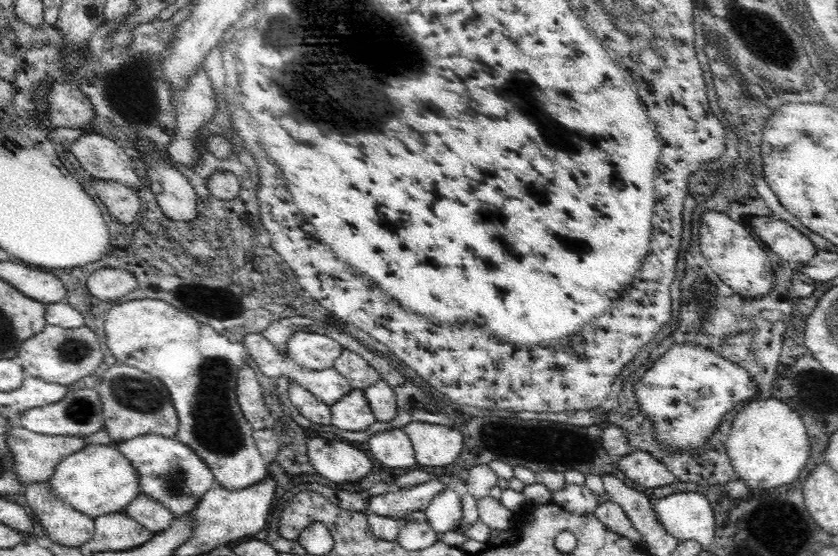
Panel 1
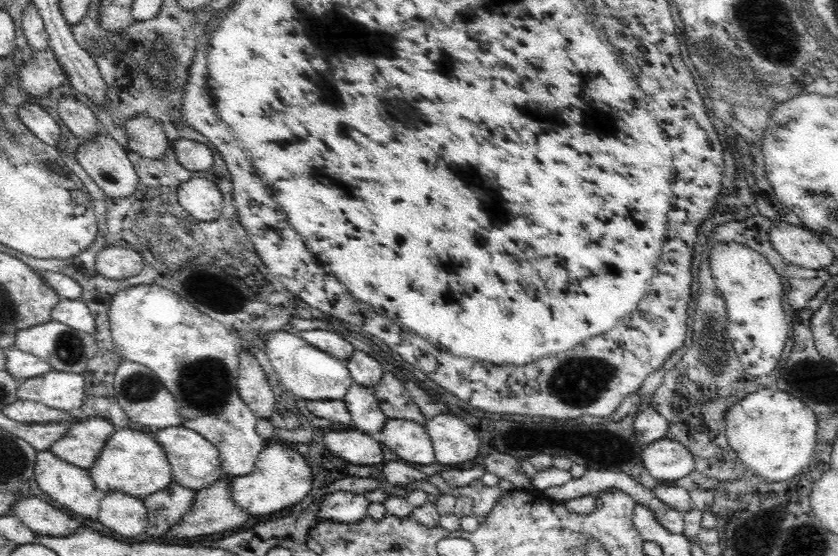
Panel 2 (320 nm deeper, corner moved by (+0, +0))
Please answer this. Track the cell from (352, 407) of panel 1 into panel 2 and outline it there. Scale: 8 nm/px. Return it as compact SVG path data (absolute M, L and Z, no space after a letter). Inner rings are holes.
M353 384L343 398L358 430L373 434L380 432L387 423L387 416L376 400L374 389Z

